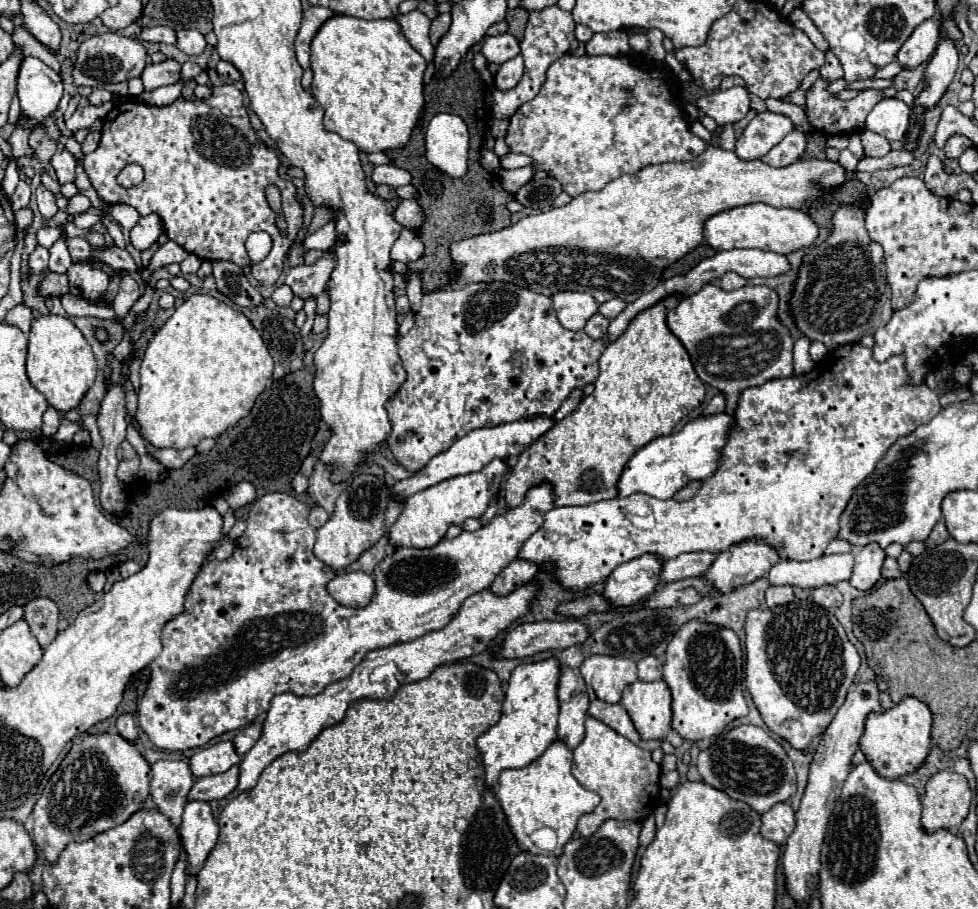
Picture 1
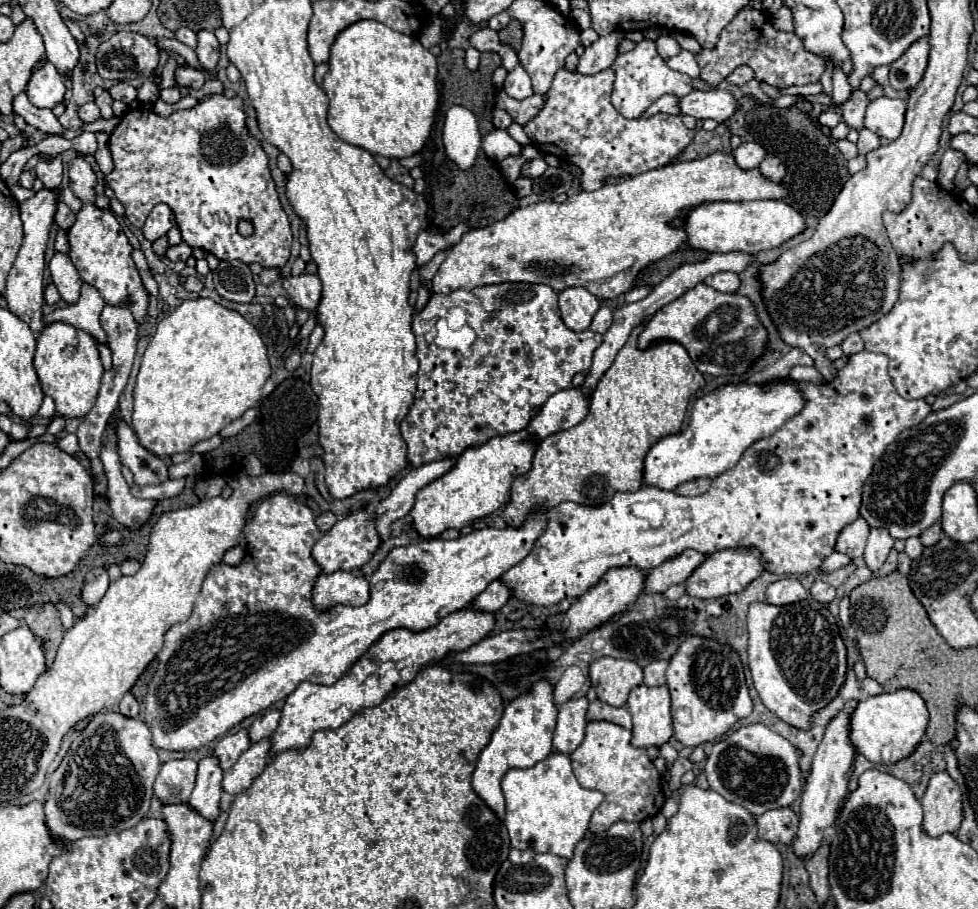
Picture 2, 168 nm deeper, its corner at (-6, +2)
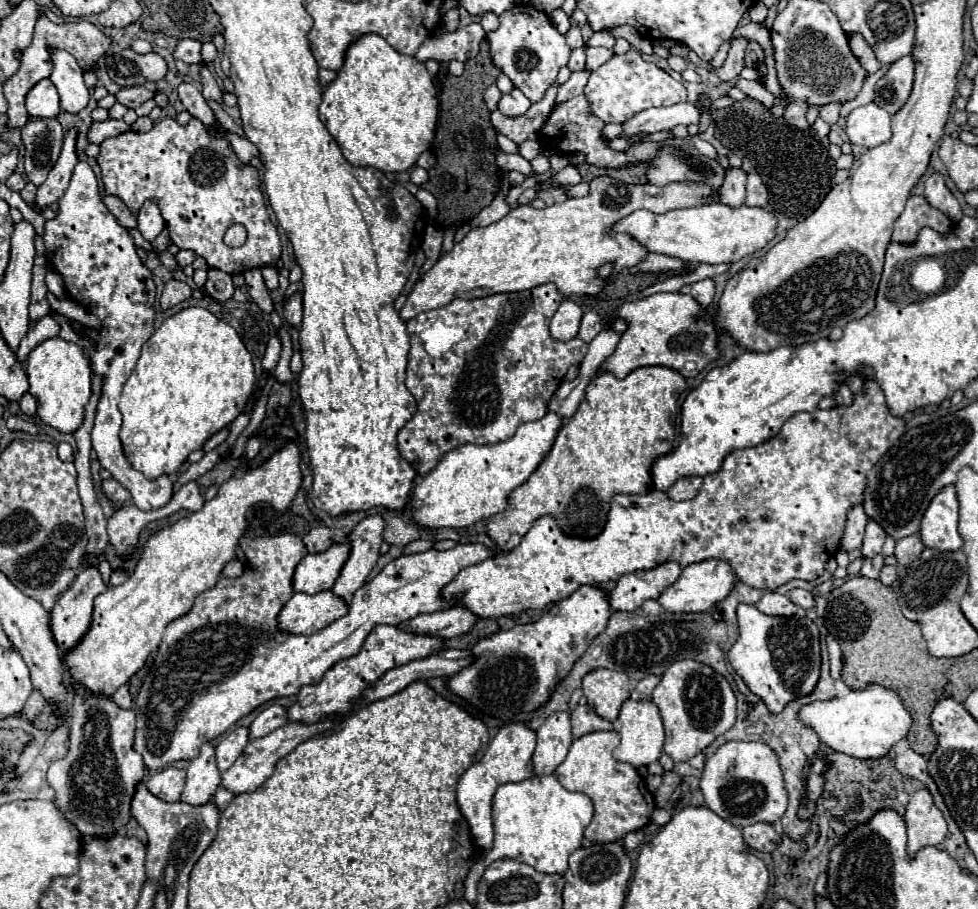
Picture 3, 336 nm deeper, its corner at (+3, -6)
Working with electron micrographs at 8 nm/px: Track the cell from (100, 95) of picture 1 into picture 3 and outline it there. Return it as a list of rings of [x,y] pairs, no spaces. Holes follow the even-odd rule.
[[[135,85],[135,87],[125,87],[117,93],[117,101],[123,103],[125,107],[129,109],[137,109],[141,103],[145,103],[147,99],[153,99],[155,97],[155,91],[149,91],[141,85]]]

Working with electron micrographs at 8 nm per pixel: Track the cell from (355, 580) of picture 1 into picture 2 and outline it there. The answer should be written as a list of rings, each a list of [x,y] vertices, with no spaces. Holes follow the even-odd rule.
[[[336,571],[318,577],[312,597],[316,609],[328,609],[336,603],[364,605],[370,599],[370,585],[352,571]]]

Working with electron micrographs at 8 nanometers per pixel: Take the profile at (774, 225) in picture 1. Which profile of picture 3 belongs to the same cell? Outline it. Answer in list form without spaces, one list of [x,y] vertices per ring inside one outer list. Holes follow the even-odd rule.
[[[711,201],[699,207],[671,209],[669,213],[655,215],[647,209],[639,209],[613,225],[613,231],[627,233],[639,241],[647,251],[671,255],[687,263],[735,263],[757,249],[763,249],[775,237],[777,219],[771,211],[761,207],[727,207],[719,201]]]

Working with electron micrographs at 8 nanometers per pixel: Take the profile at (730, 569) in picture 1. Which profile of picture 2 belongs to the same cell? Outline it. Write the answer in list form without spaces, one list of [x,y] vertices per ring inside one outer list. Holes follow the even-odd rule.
[[[742,547],[724,549],[708,555],[706,561],[688,577],[686,593],[700,599],[716,599],[730,593],[740,593],[742,589],[746,589],[746,585],[750,585],[750,581],[754,581],[754,577],[760,577],[764,573],[760,555],[762,553],[758,553],[758,549],[742,549]]]

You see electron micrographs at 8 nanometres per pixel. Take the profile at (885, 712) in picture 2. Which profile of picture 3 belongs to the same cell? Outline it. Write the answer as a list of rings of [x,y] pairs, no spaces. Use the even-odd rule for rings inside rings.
[[[867,685],[865,689],[853,689],[847,697],[813,701],[803,705],[797,713],[799,721],[815,729],[821,743],[833,751],[851,755],[855,759],[881,759],[901,739],[907,737],[911,727],[911,715],[903,707],[899,695],[881,685]]]

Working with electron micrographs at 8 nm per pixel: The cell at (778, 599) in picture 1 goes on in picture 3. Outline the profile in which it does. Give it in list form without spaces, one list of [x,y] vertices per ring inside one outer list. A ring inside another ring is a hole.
[[[769,591],[765,593],[759,601],[757,601],[757,609],[765,615],[779,615],[779,617],[789,617],[789,615],[795,615],[797,611],[797,605],[791,603],[791,599],[787,595],[781,595],[781,593],[775,593],[775,591]]]

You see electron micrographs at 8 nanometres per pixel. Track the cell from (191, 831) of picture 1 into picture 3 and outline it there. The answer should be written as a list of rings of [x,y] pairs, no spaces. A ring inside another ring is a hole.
[[[205,743],[199,757],[193,759],[187,769],[187,783],[181,793],[181,801],[189,805],[203,805],[213,797],[219,783],[221,773],[215,761],[215,747],[211,743]]]

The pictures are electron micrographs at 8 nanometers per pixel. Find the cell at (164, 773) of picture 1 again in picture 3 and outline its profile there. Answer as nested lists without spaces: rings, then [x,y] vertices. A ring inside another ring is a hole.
[[[175,767],[161,769],[155,775],[151,775],[145,781],[145,785],[155,797],[159,797],[163,801],[179,801],[179,795],[185,787],[185,771],[175,769]]]

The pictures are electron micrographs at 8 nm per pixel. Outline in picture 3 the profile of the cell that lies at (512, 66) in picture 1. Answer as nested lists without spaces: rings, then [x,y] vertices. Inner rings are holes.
[[[513,89],[513,93],[509,95],[503,95],[503,99],[499,101],[499,111],[505,117],[521,117],[529,111],[529,107],[531,107],[531,101],[519,89]]]

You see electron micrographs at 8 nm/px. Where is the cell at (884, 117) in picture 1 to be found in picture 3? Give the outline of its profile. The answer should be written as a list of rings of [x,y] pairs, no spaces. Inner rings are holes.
[[[867,103],[849,113],[845,133],[853,145],[877,147],[891,137],[891,115],[879,105]]]

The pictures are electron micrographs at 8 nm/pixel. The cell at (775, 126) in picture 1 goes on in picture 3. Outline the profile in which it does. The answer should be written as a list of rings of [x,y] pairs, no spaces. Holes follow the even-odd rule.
[[[727,169],[725,183],[719,191],[719,201],[729,207],[741,207],[745,203],[745,181],[747,175],[743,169]]]

